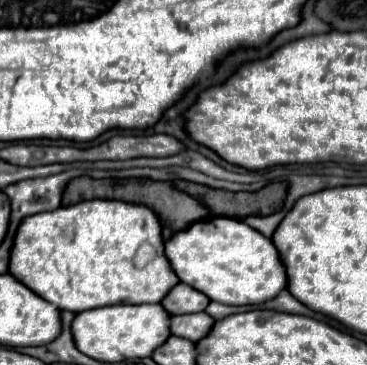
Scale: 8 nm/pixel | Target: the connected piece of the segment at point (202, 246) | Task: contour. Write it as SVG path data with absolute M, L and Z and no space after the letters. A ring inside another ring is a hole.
M212 217L196 221L166 241L166 255L182 283L224 305L264 303L286 287L286 269L276 245L240 219Z

